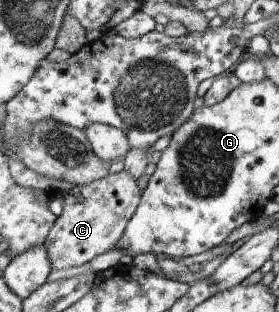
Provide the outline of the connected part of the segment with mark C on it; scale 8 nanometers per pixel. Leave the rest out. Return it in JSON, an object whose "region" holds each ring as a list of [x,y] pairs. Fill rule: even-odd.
{"region":[[[122,170],[64,194],[62,214],[45,240],[53,269],[68,270],[88,264],[118,244],[141,203],[143,192],[136,181],[130,172]]]}

